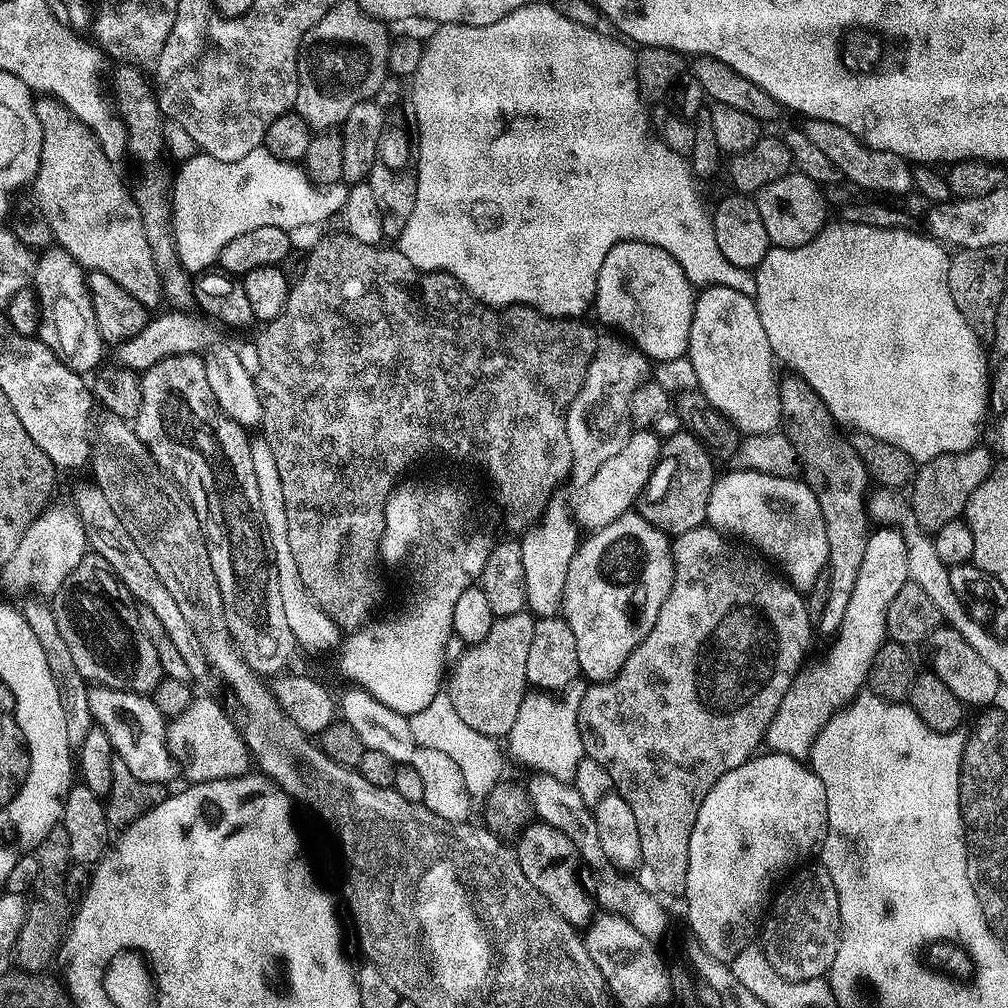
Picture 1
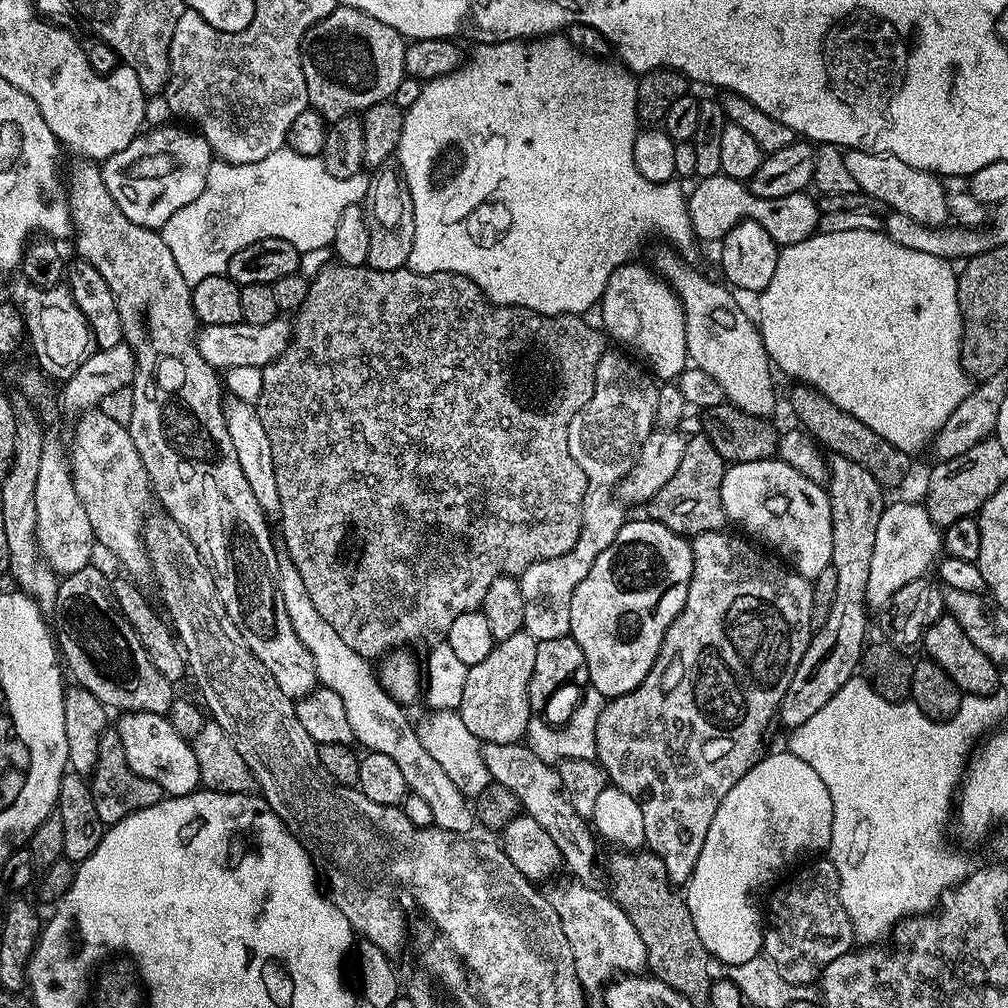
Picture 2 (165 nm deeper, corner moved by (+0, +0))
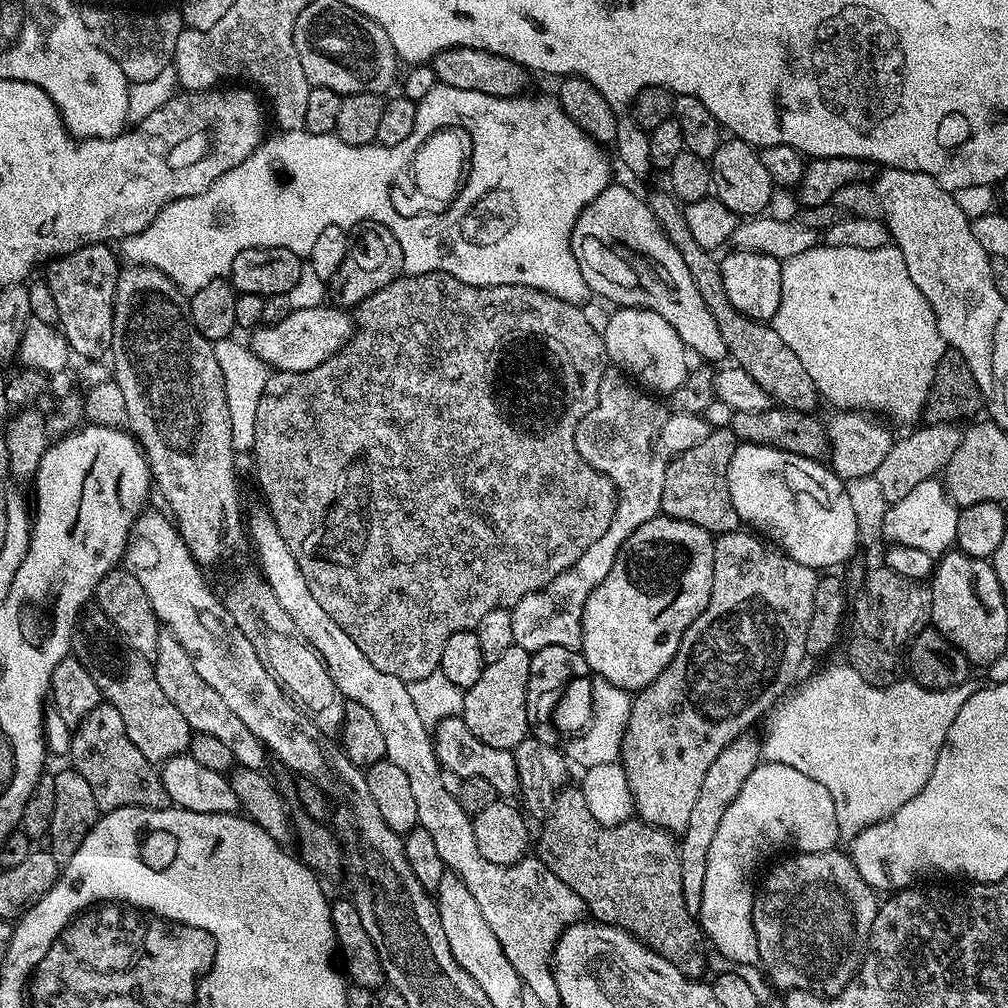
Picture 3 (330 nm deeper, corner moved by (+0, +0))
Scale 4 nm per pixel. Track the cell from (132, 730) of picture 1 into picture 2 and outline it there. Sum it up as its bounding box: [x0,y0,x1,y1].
[114,712,201,796]

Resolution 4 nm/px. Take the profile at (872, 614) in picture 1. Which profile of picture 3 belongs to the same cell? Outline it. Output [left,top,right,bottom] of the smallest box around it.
[884,479,960,554]

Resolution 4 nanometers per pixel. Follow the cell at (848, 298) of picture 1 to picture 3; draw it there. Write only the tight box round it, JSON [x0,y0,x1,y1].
[770,242,946,425]

